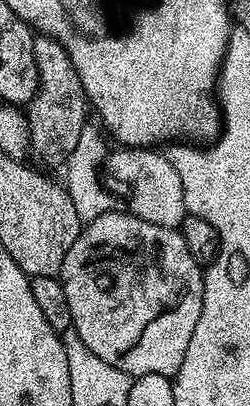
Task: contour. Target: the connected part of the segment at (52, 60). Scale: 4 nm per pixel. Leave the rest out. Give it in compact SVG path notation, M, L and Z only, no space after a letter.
M36 34L33 41L33 57L37 61L39 88L25 107L31 138L30 158L36 159L36 164L44 163L39 164L44 168L62 168L76 148L77 141L85 135L83 126L87 123L87 111L89 115L87 96L83 94L81 77L77 77L77 69L73 69L69 53L56 39Z

